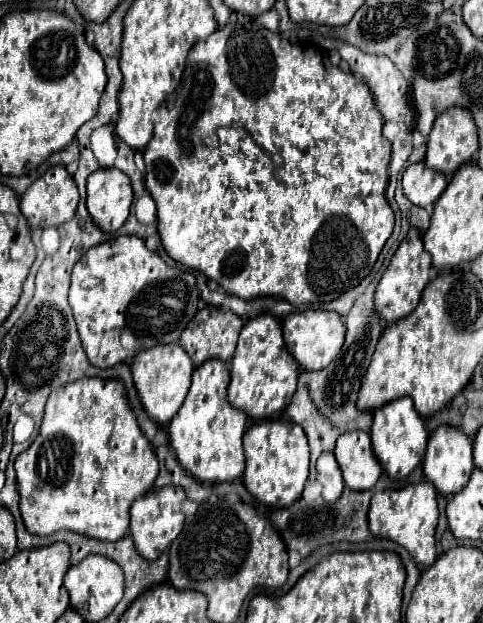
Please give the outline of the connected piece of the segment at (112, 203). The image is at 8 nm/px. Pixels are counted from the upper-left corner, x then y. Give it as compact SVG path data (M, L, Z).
M99 168L87 178L87 210L105 232L117 232L133 202L129 176L117 168Z

